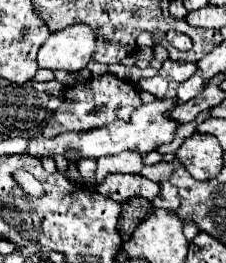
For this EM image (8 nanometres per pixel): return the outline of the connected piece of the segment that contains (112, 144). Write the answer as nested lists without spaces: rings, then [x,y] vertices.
[[[156,99],[152,103],[146,103],[138,107],[138,111],[132,113],[128,123],[112,123],[110,127],[94,129],[94,131],[84,131],[84,133],[72,133],[72,135],[58,135],[54,139],[46,137],[36,137],[30,141],[28,153],[34,157],[52,157],[52,155],[64,155],[66,149],[74,149],[80,153],[80,157],[90,157],[98,159],[104,155],[118,155],[122,151],[140,151],[142,155],[154,151],[156,147],[170,143],[176,137],[176,129],[180,127],[178,121],[174,121],[168,113],[178,105],[178,99]]]

